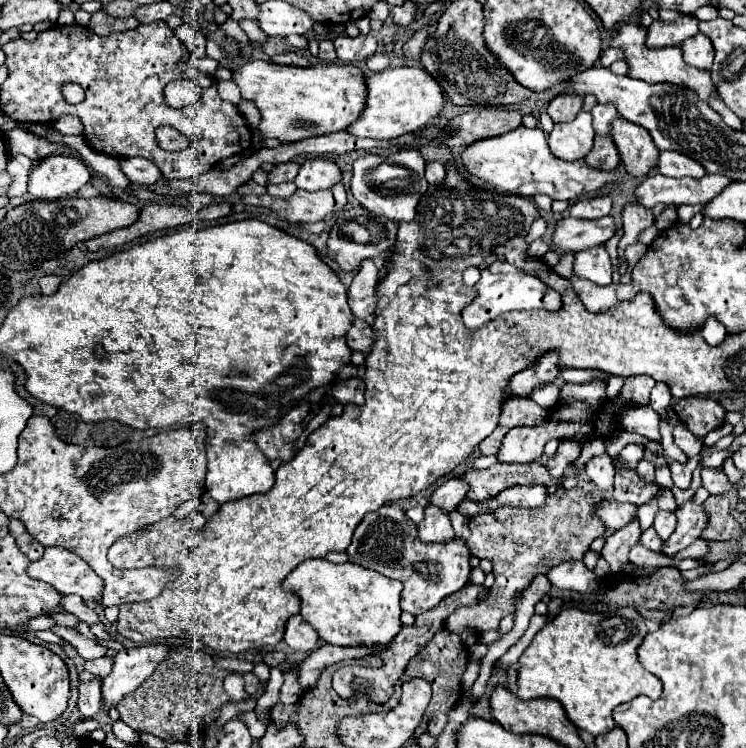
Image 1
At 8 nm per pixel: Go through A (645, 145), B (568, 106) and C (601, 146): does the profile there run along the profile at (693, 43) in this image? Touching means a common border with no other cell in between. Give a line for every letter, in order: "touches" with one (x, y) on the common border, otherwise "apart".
A: apart
B: apart
C: apart

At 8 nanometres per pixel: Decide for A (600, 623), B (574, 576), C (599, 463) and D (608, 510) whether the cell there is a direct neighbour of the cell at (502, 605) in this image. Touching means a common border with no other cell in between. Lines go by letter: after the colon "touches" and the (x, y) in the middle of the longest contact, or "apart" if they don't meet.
A: apart
B: touches (560, 564)
C: touches (600, 491)
D: touches (597, 514)

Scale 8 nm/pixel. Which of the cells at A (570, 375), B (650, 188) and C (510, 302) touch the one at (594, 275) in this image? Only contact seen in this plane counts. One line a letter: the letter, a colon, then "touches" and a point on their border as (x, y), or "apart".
A: apart
B: apart
C: apart

